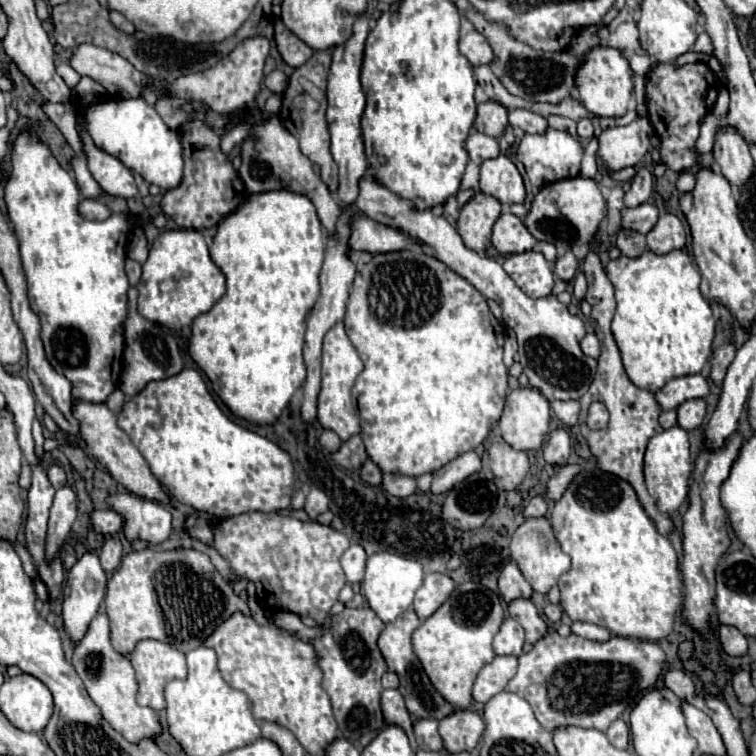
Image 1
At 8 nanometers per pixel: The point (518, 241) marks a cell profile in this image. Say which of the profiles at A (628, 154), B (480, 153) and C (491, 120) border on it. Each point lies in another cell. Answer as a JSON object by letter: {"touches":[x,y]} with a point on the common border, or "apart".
{"A":"apart","B":"apart","C":"apart"}

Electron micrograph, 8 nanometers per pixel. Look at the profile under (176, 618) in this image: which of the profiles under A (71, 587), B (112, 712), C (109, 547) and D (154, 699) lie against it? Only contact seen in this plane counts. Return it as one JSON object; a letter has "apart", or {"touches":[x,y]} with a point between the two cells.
{"A":{"touches":[105,591]},"B":{"touches":[110,636]},"C":{"touches":[118,566]},"D":{"touches":[158,641]}}

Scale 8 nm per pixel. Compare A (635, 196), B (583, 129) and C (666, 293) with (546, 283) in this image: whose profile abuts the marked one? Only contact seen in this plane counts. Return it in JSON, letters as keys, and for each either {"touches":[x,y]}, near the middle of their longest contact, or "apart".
{"A":"apart","B":"apart","C":"apart"}

